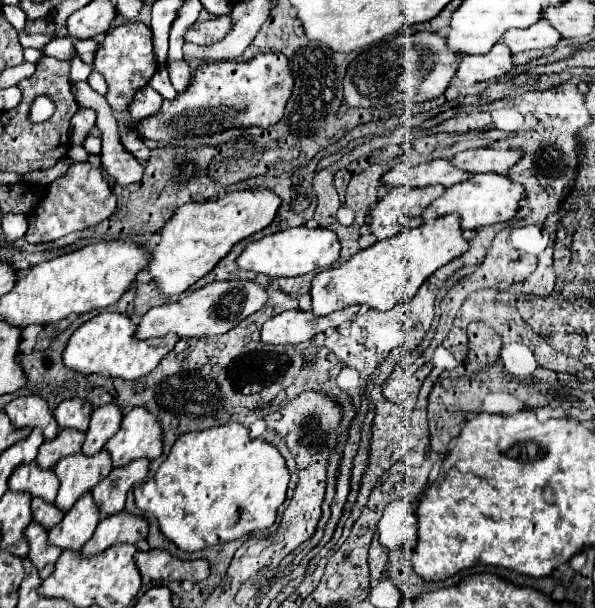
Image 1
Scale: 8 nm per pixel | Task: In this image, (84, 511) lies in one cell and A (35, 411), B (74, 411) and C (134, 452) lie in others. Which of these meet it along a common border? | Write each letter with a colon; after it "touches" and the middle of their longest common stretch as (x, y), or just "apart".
A: apart
B: apart
C: apart

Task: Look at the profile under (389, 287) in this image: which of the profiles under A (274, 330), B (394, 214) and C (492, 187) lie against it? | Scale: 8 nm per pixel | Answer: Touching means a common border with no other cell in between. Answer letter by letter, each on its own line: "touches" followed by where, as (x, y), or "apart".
A: touches (319, 315)
B: touches (402, 230)
C: touches (444, 215)

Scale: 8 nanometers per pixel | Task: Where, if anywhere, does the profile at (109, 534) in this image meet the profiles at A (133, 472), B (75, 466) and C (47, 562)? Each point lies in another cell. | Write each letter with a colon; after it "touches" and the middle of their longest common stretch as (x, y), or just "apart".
A: touches (113, 514)
B: apart
C: apart

